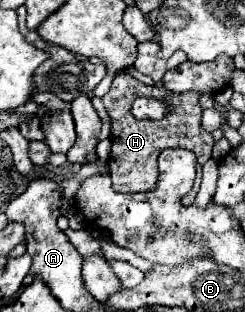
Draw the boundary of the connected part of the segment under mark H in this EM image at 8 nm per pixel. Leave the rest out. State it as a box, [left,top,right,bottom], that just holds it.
[103,72,215,204]

